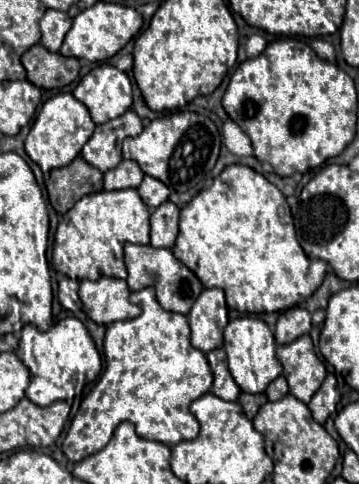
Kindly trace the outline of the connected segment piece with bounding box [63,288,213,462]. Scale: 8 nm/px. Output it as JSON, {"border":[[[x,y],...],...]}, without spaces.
{"border":[[[151,288],[131,292],[131,302],[137,304],[143,312],[133,320],[113,322],[107,326],[103,346],[105,372],[100,376],[95,388],[89,392],[89,396],[83,398],[79,412],[75,414],[68,427],[63,442],[63,452],[71,462],[79,462],[85,456],[91,456],[101,448],[105,448],[107,442],[111,440],[113,430],[123,420],[133,422],[141,438],[157,440],[167,446],[173,446],[181,440],[195,440],[199,434],[199,422],[189,412],[189,406],[195,398],[211,390],[213,372],[209,368],[205,354],[191,346],[187,316],[163,310],[155,300],[155,292],[151,292]]]}

